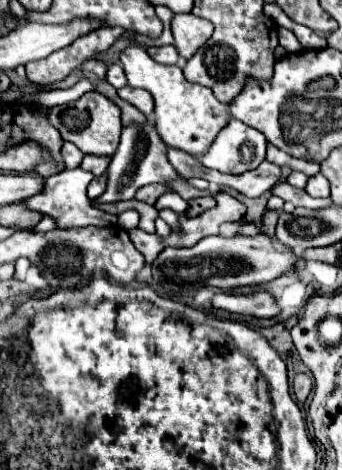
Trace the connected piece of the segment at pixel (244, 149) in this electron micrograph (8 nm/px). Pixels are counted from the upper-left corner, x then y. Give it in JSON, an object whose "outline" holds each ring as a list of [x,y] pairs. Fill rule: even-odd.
{"outline":[[[231,118],[209,146],[207,154],[201,154],[197,160],[219,172],[243,174],[255,170],[265,160],[265,148],[267,140],[259,130]]]}

